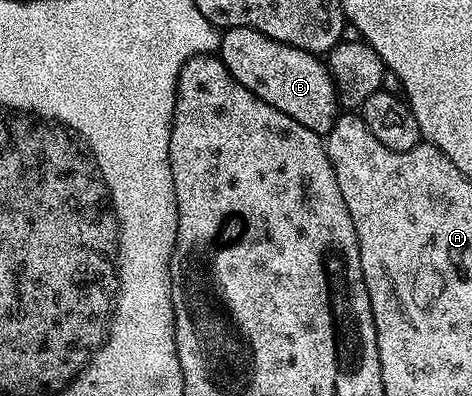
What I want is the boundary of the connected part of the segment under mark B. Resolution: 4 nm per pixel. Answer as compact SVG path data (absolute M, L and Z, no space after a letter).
M229 28L220 37L218 55L226 70L230 70L233 78L242 86L246 86L246 90L262 98L262 102L282 110L282 114L290 114L294 122L302 122L302 126L314 130L319 136L327 137L338 115L336 84L328 73L327 63L317 53L298 50L253 28Z

